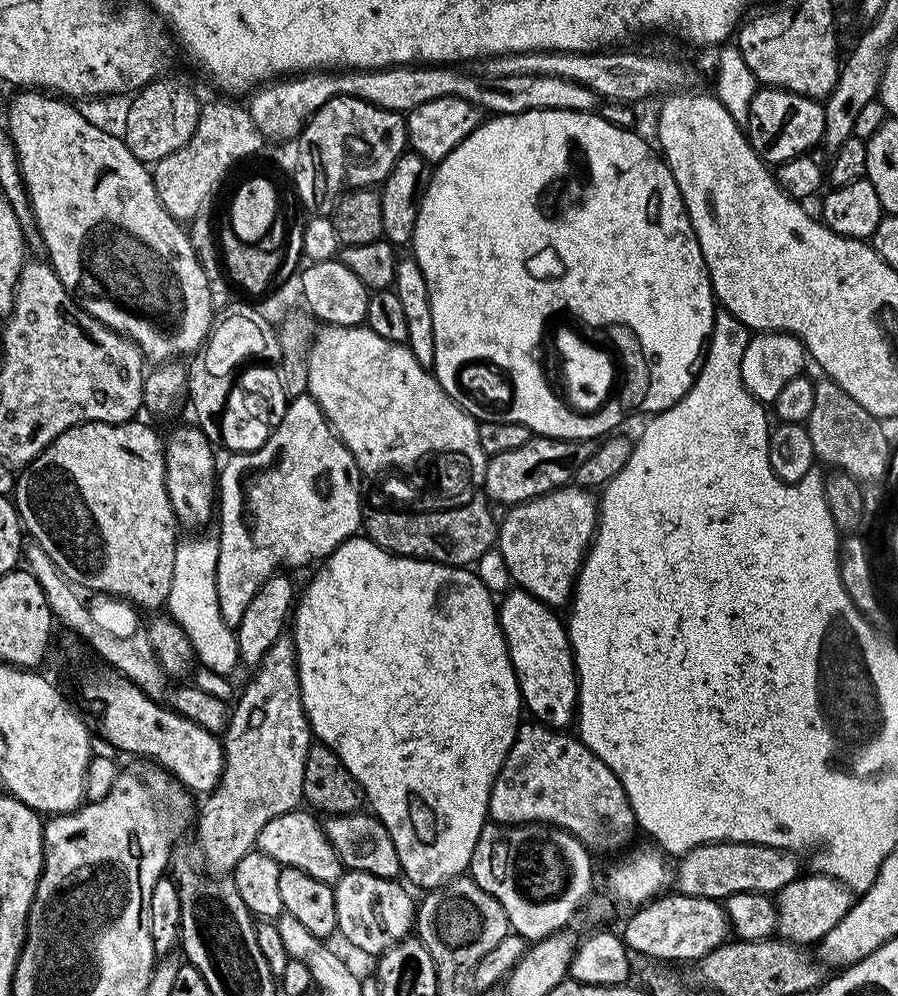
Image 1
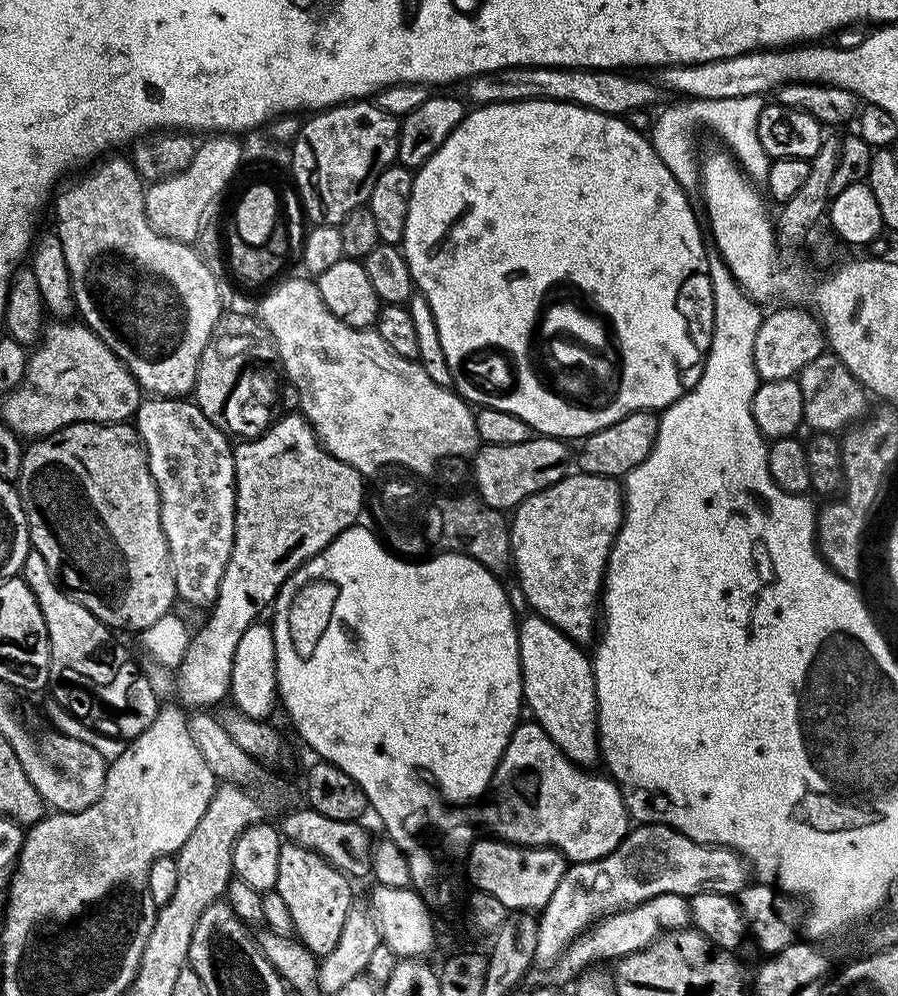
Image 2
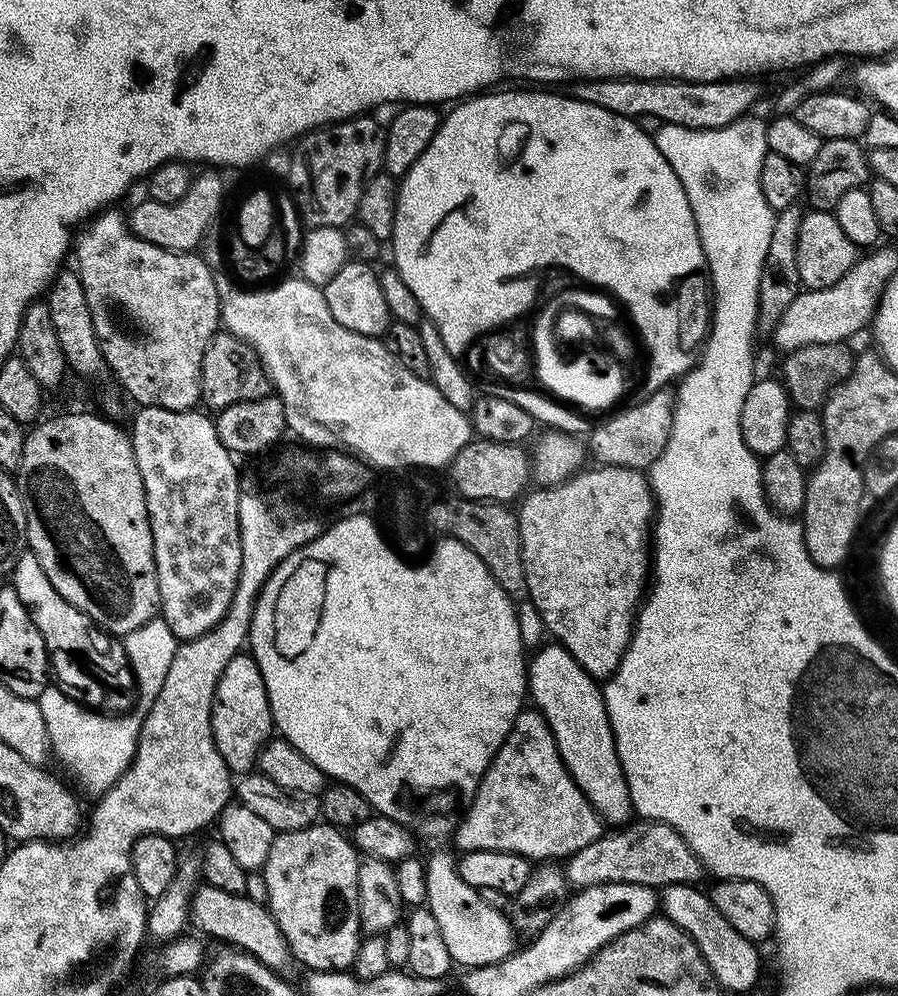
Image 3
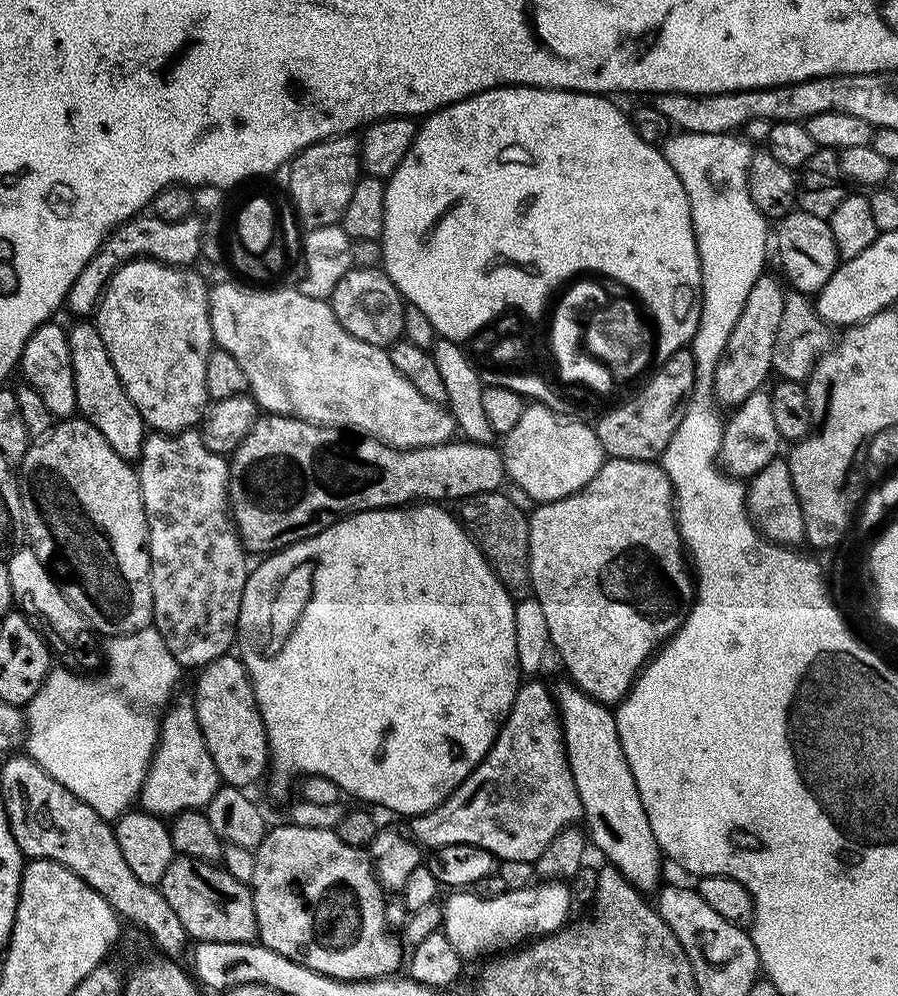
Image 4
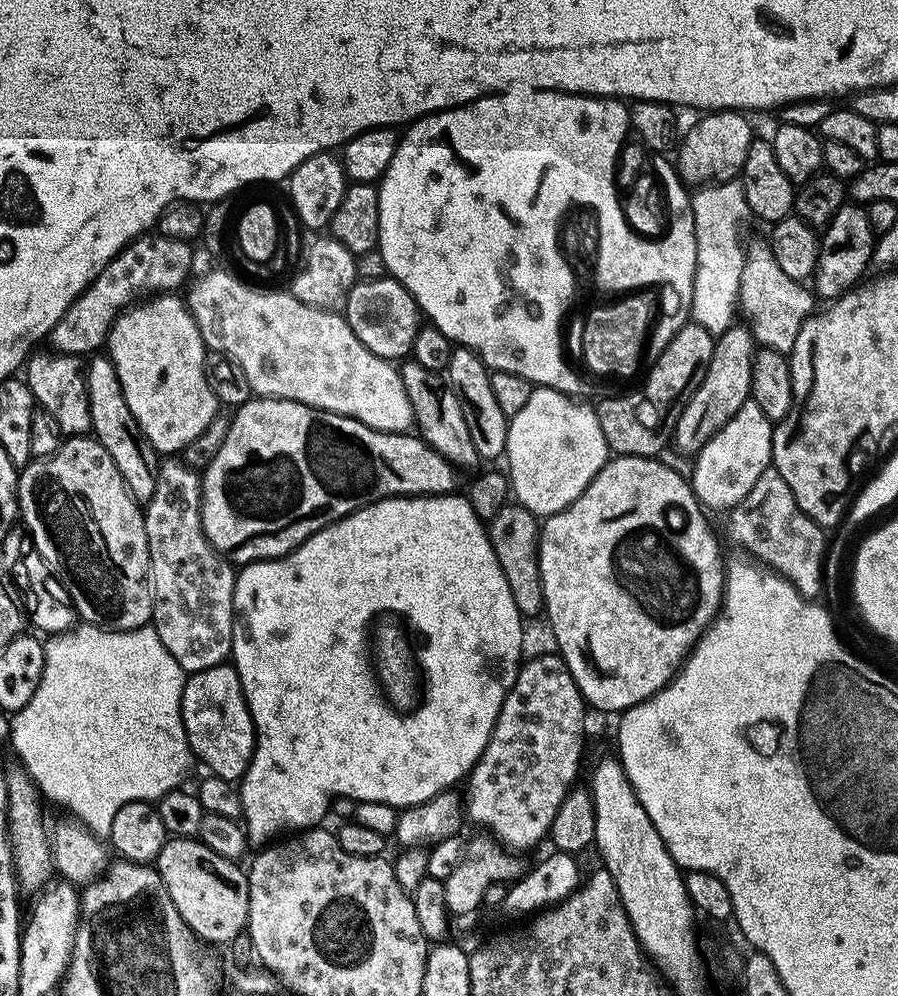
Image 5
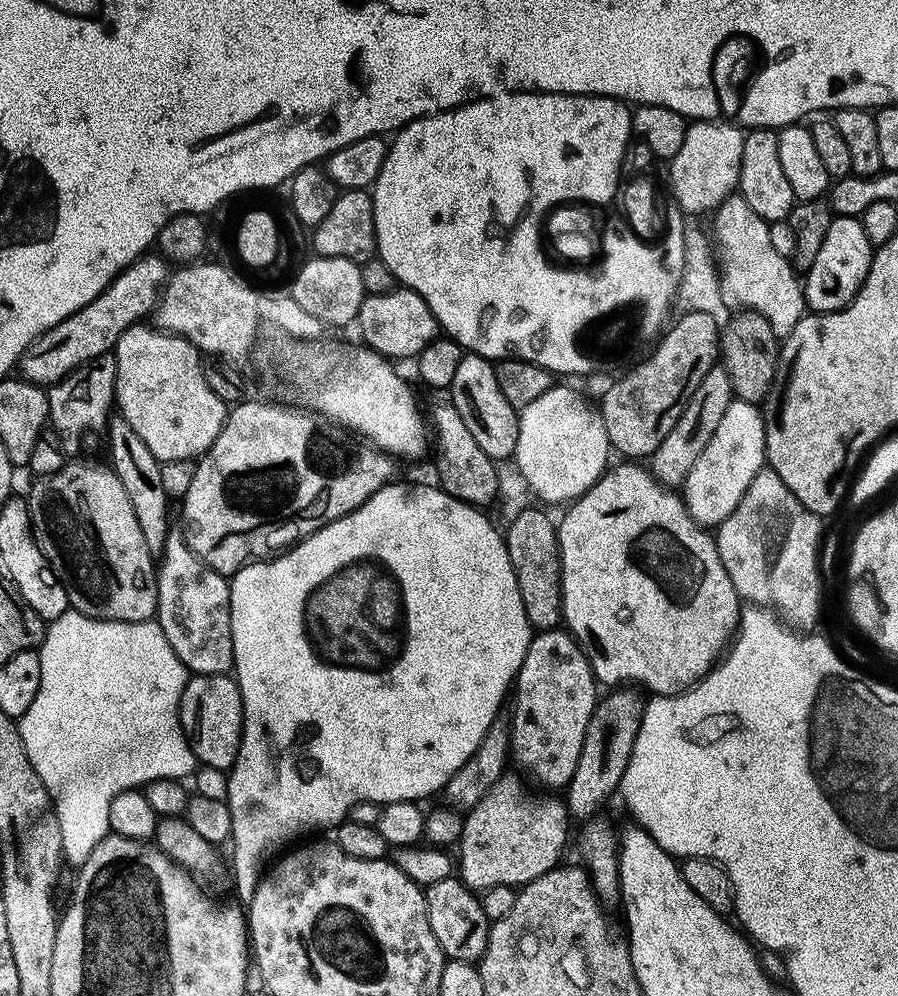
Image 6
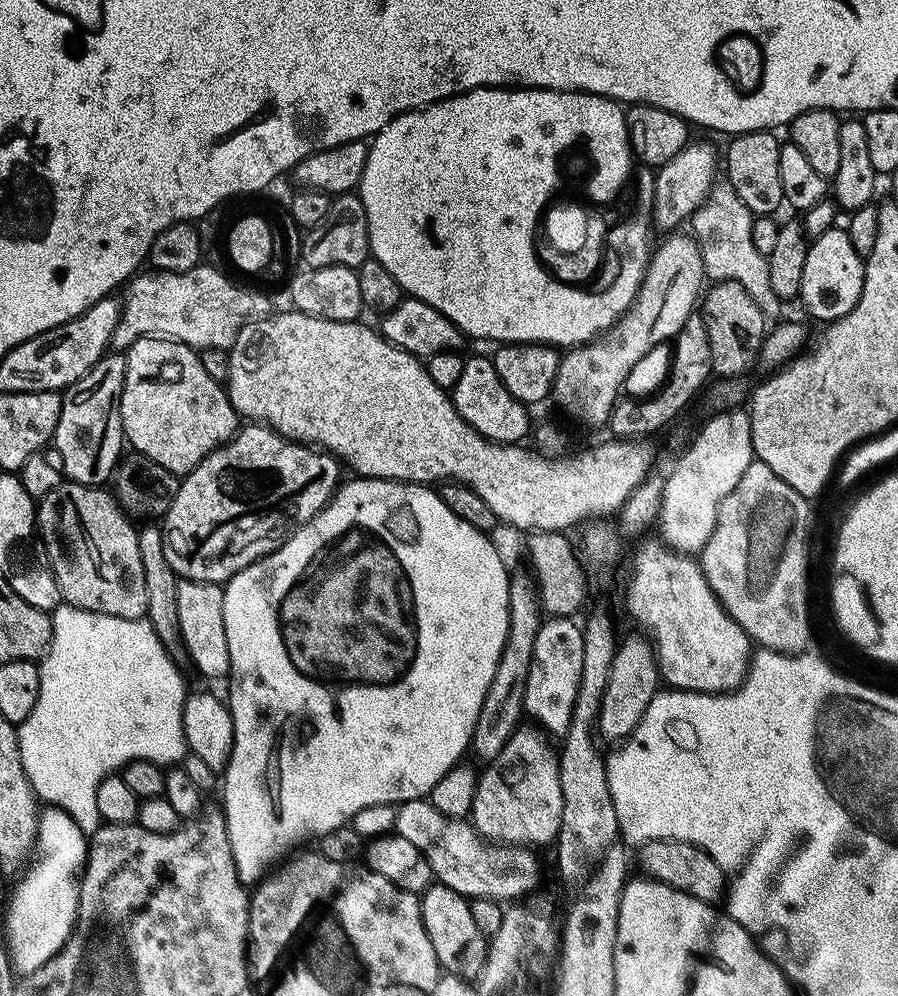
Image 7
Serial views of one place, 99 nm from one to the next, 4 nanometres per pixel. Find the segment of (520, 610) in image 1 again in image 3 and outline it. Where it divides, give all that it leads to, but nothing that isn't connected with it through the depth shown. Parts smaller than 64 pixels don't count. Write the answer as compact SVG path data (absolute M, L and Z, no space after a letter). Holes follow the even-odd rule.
M548 642L545 648L540 648L532 656L532 661L527 661L528 687L527 695L532 695L535 711L541 712L550 726L550 730L556 739L558 754L564 759L566 770L574 778L574 782L586 794L586 798L594 806L594 810L600 815L605 825L624 826L633 819L632 799L630 790L626 786L626 774L622 770L622 762L616 753L614 734L610 726L608 711L604 705L604 694L601 685L566 650L561 644Z

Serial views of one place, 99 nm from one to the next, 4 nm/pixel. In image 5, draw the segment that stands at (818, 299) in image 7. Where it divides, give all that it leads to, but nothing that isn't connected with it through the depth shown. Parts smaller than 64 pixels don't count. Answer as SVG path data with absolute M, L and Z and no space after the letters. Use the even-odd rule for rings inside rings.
M846 202L834 214L834 218L823 229L820 241L820 253L814 273L816 288L814 292L824 302L831 302L846 292L851 292L861 283L860 275L874 260L874 233L868 224L868 213L861 205L855 202Z

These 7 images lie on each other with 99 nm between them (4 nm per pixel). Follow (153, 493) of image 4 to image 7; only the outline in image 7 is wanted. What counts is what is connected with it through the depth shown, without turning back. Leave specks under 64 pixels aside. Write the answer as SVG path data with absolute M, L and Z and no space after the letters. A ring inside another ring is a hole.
M184 582L177 590L179 639L192 664L204 676L229 675L232 663L224 625L224 589L218 584Z

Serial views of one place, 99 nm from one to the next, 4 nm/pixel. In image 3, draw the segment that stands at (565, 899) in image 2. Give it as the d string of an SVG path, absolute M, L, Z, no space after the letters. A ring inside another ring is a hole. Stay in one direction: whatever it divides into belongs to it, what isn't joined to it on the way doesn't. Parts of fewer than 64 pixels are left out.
M641 819L621 827L613 836L601 834L590 846L582 846L566 860L566 875L573 889L595 884L645 884L661 890L668 884L691 884L706 876L706 869L690 846L670 826Z

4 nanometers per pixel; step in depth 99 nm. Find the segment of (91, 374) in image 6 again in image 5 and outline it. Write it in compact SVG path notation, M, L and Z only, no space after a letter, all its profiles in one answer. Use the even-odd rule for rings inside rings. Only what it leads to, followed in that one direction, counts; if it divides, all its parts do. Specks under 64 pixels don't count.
M36 350L26 361L26 383L32 397L43 411L48 412L57 423L57 429L65 437L83 436L91 429L90 402L86 394L86 368L79 356L53 354Z

